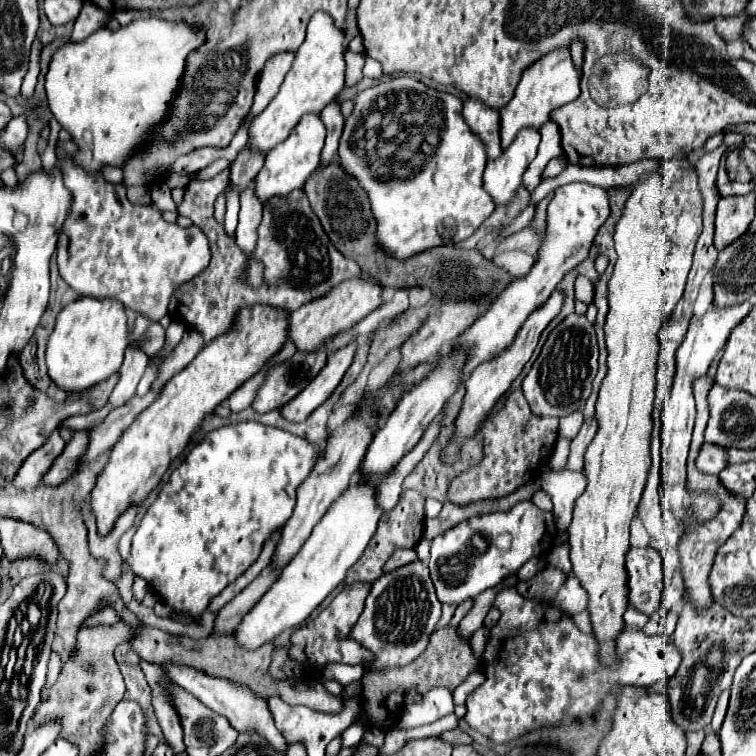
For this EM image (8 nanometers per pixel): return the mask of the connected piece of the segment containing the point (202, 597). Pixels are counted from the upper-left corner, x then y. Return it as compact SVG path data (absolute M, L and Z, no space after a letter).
M259 422L227 424L207 432L203 440L191 448L179 468L171 472L157 500L147 508L133 536L127 564L137 576L149 582L151 590L163 602L171 604L177 612L199 618L209 608L209 602L257 560L263 540L283 528L291 518L295 490L307 478L319 456L321 448L307 444L307 440Z

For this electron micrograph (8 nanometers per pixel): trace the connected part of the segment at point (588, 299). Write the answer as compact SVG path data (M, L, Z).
M579 276L577 282L575 282L575 298L589 306L593 302L593 296L595 296L593 282L589 278L585 278L585 276Z

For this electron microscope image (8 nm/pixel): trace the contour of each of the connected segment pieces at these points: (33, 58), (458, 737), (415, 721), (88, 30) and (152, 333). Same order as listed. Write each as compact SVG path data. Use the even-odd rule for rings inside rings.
M36 38L31 47L29 69L21 86L21 94L26 100L29 100L34 94L37 78L40 73L39 61L42 49L41 41Z
M459 727L445 732L441 735L441 739L445 742L453 742L453 744L473 744L473 738L469 734L463 734L463 730Z
M431 688L423 694L423 700L413 706L405 706L399 714L395 728L415 728L429 724L453 712L453 692L447 688Z
M85 2L79 18L75 20L71 38L73 38L75 42L85 40L85 38L91 36L95 30L103 28L103 20L105 20L105 18L107 18L107 12L103 12L101 8L95 8L95 4L91 4L91 2Z
M153 323L146 332L143 342L140 343L140 349L149 357L153 357L163 347L165 341L165 329L158 323Z

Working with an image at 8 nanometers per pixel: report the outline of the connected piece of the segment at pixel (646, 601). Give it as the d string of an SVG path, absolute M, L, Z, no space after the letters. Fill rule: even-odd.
M631 548L627 554L627 574L629 574L629 604L641 610L643 614L651 616L655 608L659 608L661 590L663 590L663 570L659 564L659 552L651 552L651 548Z

